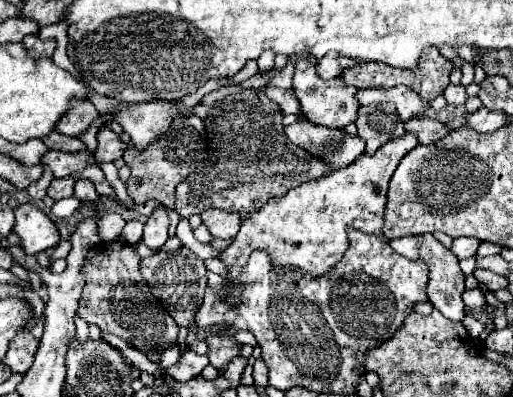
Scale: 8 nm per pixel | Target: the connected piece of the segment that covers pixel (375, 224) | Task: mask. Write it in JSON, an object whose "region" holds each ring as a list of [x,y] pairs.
{"region":[[[404,134],[402,138],[378,148],[372,156],[362,154],[354,164],[346,168],[334,170],[324,178],[310,180],[290,190],[282,198],[268,200],[258,212],[252,212],[248,218],[244,218],[240,232],[232,244],[218,256],[228,268],[226,290],[220,294],[220,298],[230,302],[230,306],[238,306],[238,302],[242,302],[244,284],[238,282],[238,276],[254,250],[264,250],[270,256],[274,270],[298,268],[310,276],[320,276],[334,268],[338,260],[342,260],[348,248],[348,226],[367,234],[380,234],[390,178],[398,168],[402,156],[406,156],[416,144],[418,140],[414,134]]]}

